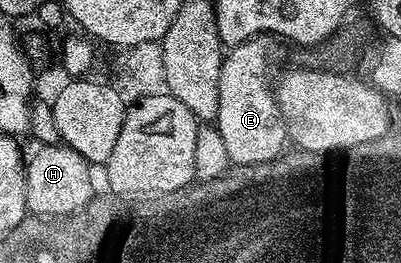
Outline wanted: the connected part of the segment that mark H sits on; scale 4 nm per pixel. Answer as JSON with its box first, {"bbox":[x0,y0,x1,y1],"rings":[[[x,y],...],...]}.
{"bbox":[24,142,96,215],"rings":[[[53,142],[29,153],[25,161],[26,181],[24,198],[27,213],[32,215],[68,215],[71,210],[81,206],[96,195],[94,180],[90,177],[92,166],[76,150],[66,144]]]}

